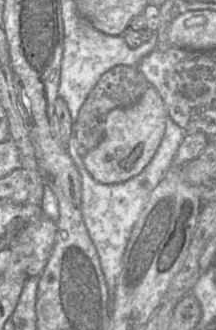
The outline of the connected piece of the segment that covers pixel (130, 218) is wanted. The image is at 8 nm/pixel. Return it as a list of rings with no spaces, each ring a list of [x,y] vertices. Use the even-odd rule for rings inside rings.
[[[168,116],[163,138],[149,164],[135,177],[125,182],[115,184],[101,184],[93,179],[86,170],[82,157],[77,153],[73,135],[66,145],[67,151],[75,163],[81,177],[82,216],[88,234],[96,247],[101,269],[108,286],[109,312],[113,308],[116,281],[122,269],[124,252],[132,229],[145,207],[150,194],[171,168],[172,160],[184,136],[184,130]]]

